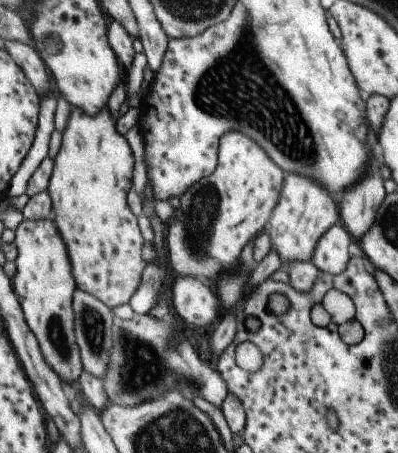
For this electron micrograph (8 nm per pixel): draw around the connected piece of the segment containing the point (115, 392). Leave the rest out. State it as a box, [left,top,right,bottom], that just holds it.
[101,314,227,407]

